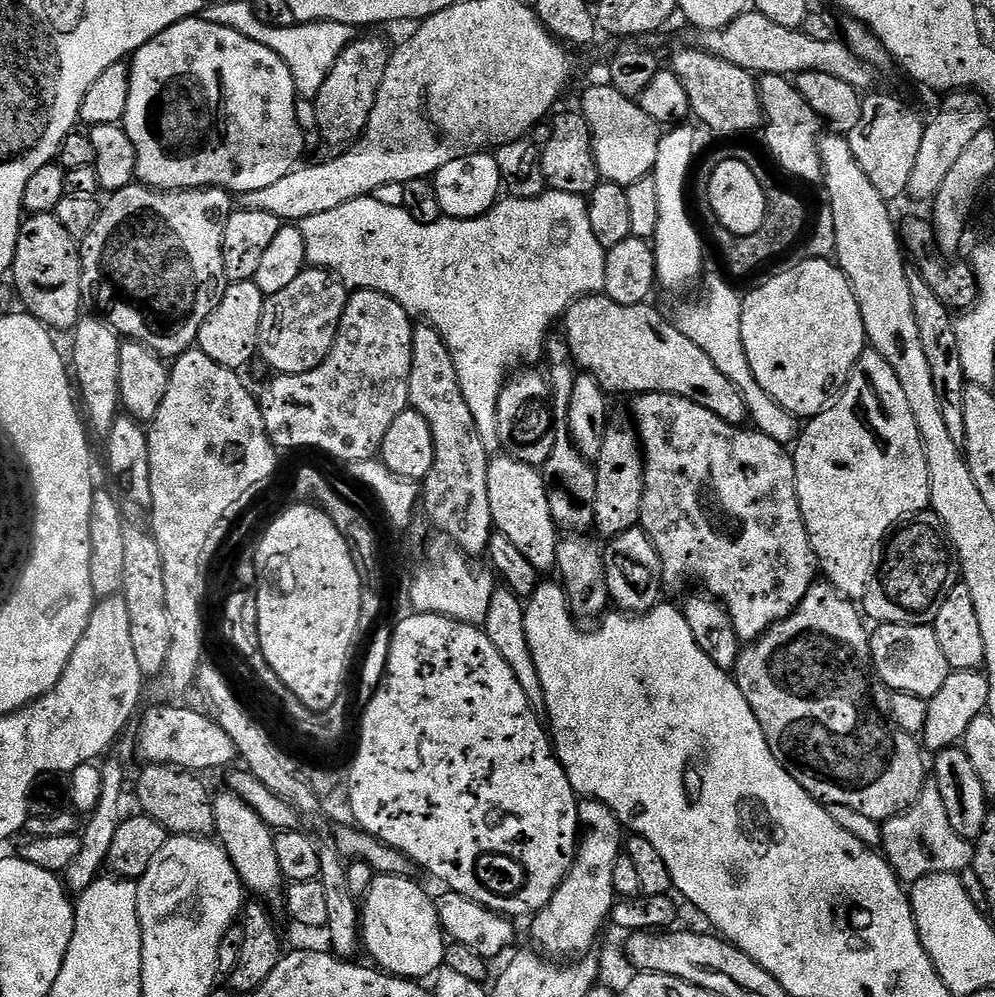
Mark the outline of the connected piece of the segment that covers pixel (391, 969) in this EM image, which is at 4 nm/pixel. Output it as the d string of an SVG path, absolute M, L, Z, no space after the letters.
M377 875L368 887L362 900L362 948L372 955L371 963L390 976L402 976L405 980L423 981L423 976L431 977L444 965L446 937L438 918L436 901L427 896L408 876Z

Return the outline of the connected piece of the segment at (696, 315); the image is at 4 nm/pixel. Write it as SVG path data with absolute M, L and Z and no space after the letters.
M712 276L706 280L703 281L704 293L697 300L692 300L689 304L680 304L670 312L672 325L682 334L686 334L686 338L690 338L690 342L700 347L709 356L710 362L718 366L718 371L726 374L730 382L734 382L734 386L746 402L748 420L755 431L766 434L766 438L774 438L774 442L779 444L795 445L802 431L801 417L778 406L778 402L774 402L774 398L770 398L770 394L766 394L762 386L758 386L758 378L754 378L754 370L750 370L750 358L746 358L746 346L742 346L744 301L741 293L736 293L720 276Z

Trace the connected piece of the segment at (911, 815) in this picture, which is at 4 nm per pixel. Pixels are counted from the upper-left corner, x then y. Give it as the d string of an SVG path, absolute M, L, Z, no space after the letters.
M934 782L925 783L918 802L908 811L883 821L884 848L886 857L896 875L904 882L915 882L930 874L962 873L972 867L972 844L954 834L946 806L942 806L942 794Z

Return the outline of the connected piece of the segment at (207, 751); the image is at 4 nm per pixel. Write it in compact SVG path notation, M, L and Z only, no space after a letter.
M152 708L148 713L145 714L144 717L141 715L139 717L140 720L140 741L137 742L136 748L140 751L140 756L144 759L144 762L148 764L170 764L174 768L183 768L190 772L195 772L197 774L205 774L204 772L208 772L211 768L224 768L227 769L229 766L227 764L237 763L238 757L236 754L236 747L234 746L234 741L230 739L230 734L226 734L226 730L222 730L222 726L218 726L215 720L212 719L211 715L205 714L203 711L195 712L192 708Z

